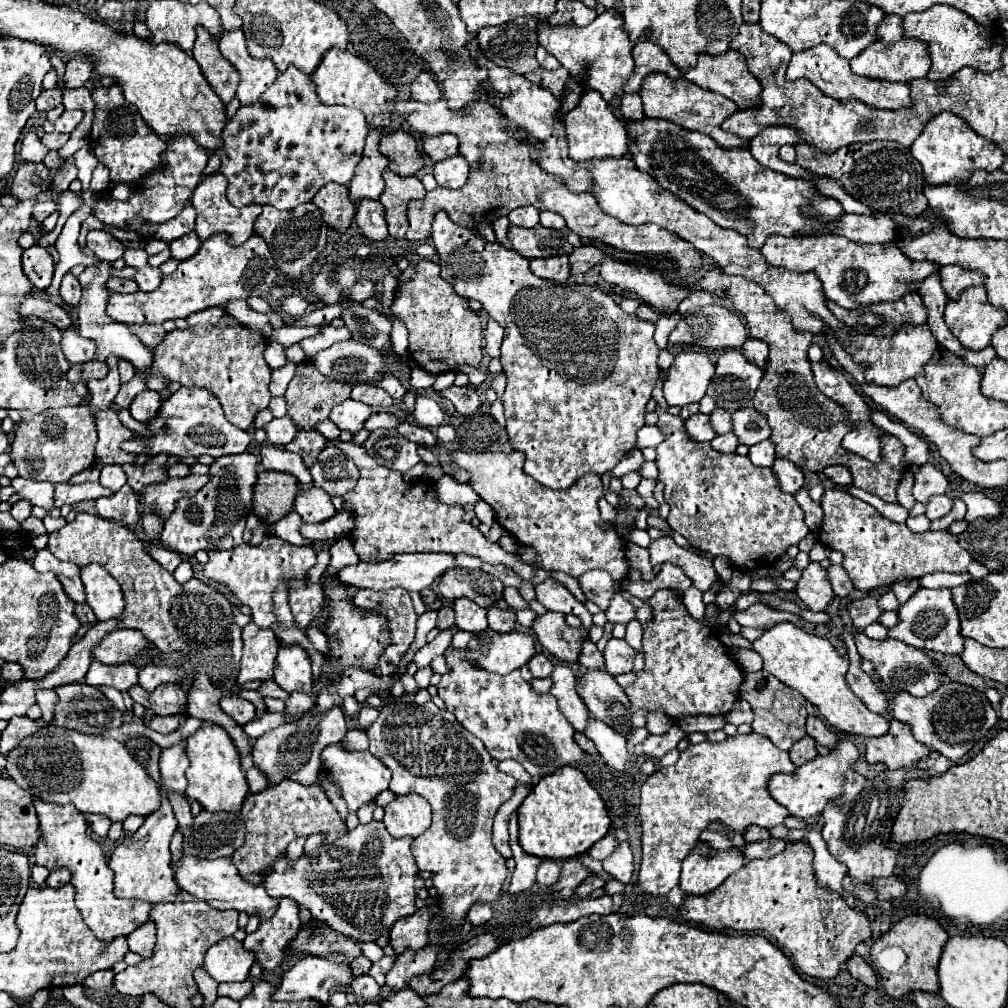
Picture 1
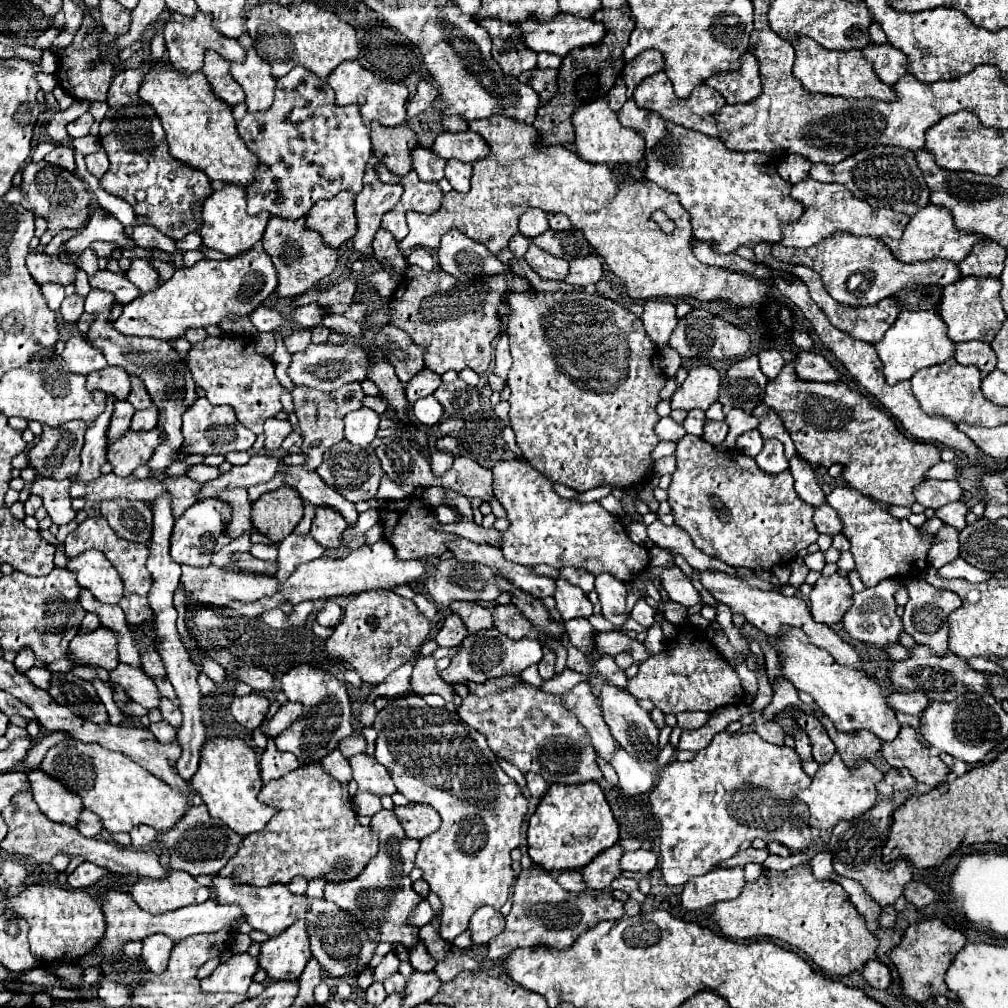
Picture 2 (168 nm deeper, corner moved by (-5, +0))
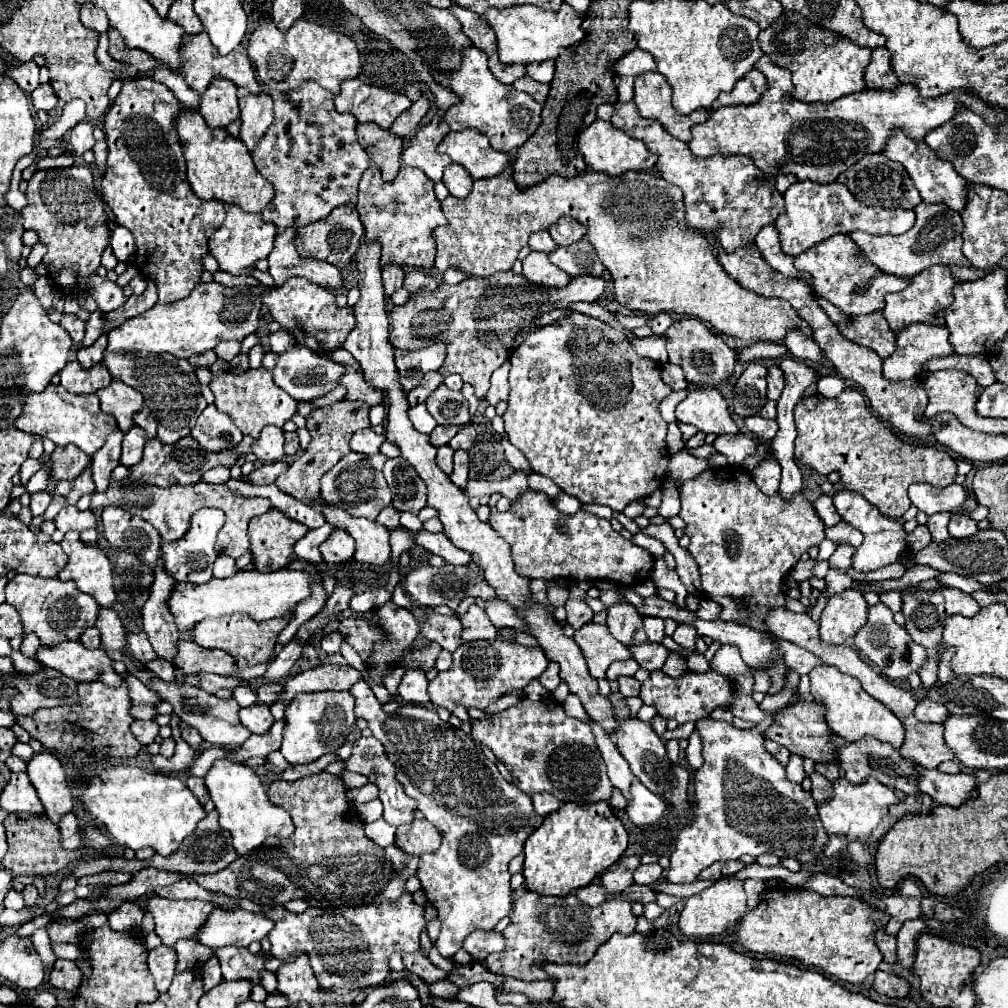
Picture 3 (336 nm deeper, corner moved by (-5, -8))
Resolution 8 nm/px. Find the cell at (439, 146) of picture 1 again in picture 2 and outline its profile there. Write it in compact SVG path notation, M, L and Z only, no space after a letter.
M443 131L437 135L433 143L433 151L443 159L459 159L467 163L483 159L489 153L483 137L479 137L473 131L463 131L463 133Z

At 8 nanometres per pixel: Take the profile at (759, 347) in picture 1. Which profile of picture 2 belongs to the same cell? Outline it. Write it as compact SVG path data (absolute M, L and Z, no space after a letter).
M761 349L759 351L759 361L761 361L761 371L769 379L775 379L777 373L781 371L781 367L785 365L783 353L779 349Z

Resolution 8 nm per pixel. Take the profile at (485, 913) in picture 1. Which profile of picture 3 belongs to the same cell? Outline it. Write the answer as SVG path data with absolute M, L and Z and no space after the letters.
M475 931L471 933L465 943L463 949L475 959L475 961L483 961L487 955L497 953L505 947L503 935L497 931Z

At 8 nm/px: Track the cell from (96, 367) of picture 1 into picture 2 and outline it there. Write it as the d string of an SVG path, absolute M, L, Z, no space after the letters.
M105 367L87 375L87 389L101 389L105 393L111 393L115 399L127 399L129 375L125 373L125 369Z

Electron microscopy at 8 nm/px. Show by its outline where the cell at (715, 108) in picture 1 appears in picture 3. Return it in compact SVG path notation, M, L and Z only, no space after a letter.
M641 73L635 79L635 95L633 101L643 117L657 119L667 133L681 141L691 139L691 125L703 123L707 115L703 111L695 111L691 115L679 115L679 111L671 105L671 85L667 85L661 73Z

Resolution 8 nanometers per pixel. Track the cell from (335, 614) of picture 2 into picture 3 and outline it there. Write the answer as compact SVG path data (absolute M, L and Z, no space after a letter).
M329 633L321 639L321 649L327 653L327 655L335 655L341 651L341 643L343 643L343 637L339 637L339 633Z

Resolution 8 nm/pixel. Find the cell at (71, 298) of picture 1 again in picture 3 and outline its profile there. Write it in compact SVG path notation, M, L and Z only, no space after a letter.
M63 315L61 317L61 327L71 335L73 343L81 343L83 335L85 335L85 323L81 319L77 319L75 315Z

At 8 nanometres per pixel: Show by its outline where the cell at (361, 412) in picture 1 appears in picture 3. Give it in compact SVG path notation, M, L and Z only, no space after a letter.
M359 429L355 433L355 437L351 439L351 449L355 453L363 453L363 455L375 455L379 453L379 447L381 443L385 441L385 435L379 435L375 433L373 429Z

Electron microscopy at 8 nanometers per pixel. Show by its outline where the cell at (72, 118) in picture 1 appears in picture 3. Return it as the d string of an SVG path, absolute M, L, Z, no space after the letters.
M83 121L79 125L75 125L69 133L69 143L75 155L83 155L85 151L91 151L91 147L95 145L95 137L93 137L93 125Z

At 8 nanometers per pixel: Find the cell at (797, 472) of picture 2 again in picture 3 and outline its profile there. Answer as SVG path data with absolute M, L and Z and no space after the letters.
M823 495L823 497L819 497L815 501L815 511L821 517L821 521L825 523L825 527L833 527L833 525L837 525L841 521L841 517L839 517L839 513L837 513L837 509L835 509L829 495Z

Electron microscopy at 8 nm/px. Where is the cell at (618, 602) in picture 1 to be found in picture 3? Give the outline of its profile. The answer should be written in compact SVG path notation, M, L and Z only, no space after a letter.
M645 617L643 623L645 623L645 631L647 631L649 641L661 643L665 637L665 621L657 619L657 617Z

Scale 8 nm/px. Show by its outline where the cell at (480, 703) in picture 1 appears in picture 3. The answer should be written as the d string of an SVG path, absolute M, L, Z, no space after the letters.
M523 697L503 713L475 721L471 737L493 749L495 757L509 769L513 785L529 795L551 793L563 803L577 805L593 805L611 799L613 785L589 723L567 717L563 707L551 697L541 701Z

